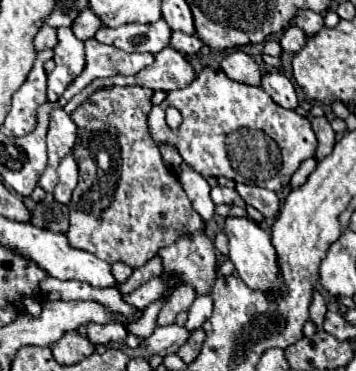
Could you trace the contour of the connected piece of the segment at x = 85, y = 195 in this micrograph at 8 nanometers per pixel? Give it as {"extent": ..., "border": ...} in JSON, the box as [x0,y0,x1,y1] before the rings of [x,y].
{"extent":[66,86,204,268],"border":[[[142,86],[100,88],[98,92],[94,92],[92,96],[88,96],[88,100],[84,100],[84,102],[70,114],[72,122],[74,122],[76,128],[78,128],[78,138],[80,138],[80,140],[76,140],[74,152],[72,152],[72,154],[74,154],[74,160],[78,162],[80,178],[78,178],[78,186],[74,188],[72,198],[70,198],[70,204],[68,204],[68,208],[70,208],[70,228],[68,228],[68,232],[66,232],[68,244],[70,244],[72,248],[86,250],[86,252],[90,252],[90,254],[94,254],[94,256],[100,256],[102,260],[106,260],[106,262],[110,262],[110,264],[114,264],[114,262],[124,262],[124,264],[128,264],[130,268],[140,268],[140,266],[144,266],[148,260],[152,260],[152,258],[156,256],[156,252],[158,252],[162,246],[172,244],[180,234],[192,234],[192,232],[204,230],[202,218],[194,212],[194,208],[192,208],[192,204],[190,204],[190,200],[188,200],[184,188],[180,186],[180,182],[178,182],[178,178],[174,176],[174,172],[164,164],[158,146],[154,144],[154,140],[152,140],[150,134],[148,134],[146,118],[148,118],[148,112],[150,112],[150,108],[152,108],[150,98],[152,98],[152,92],[146,90],[146,88],[142,88]]]}

